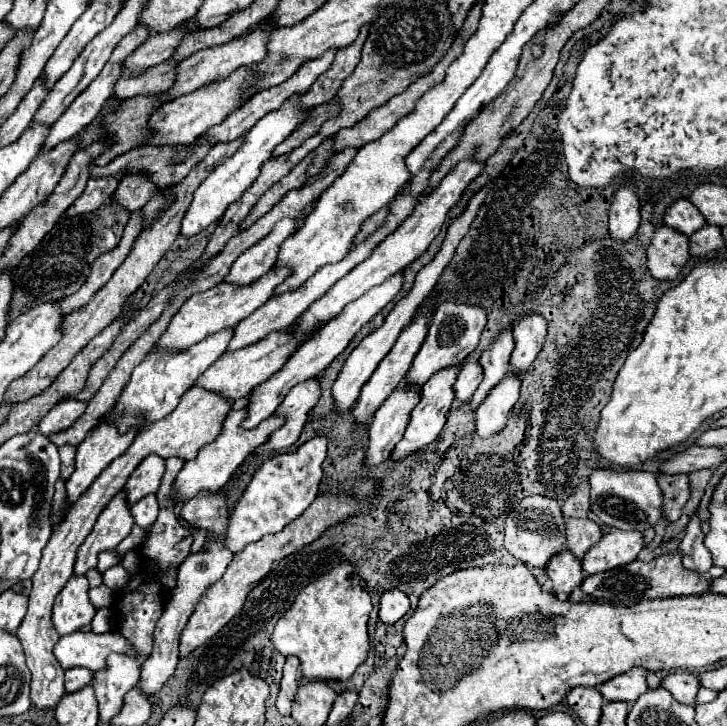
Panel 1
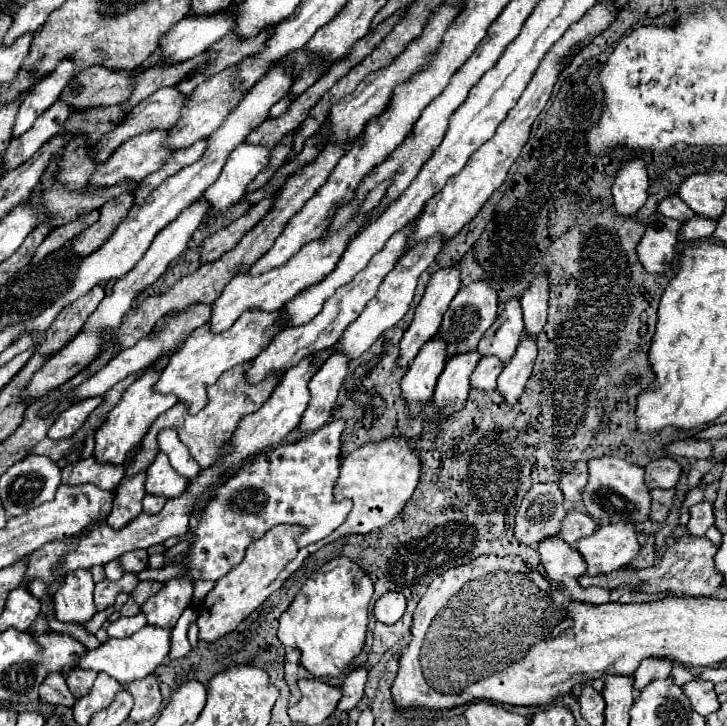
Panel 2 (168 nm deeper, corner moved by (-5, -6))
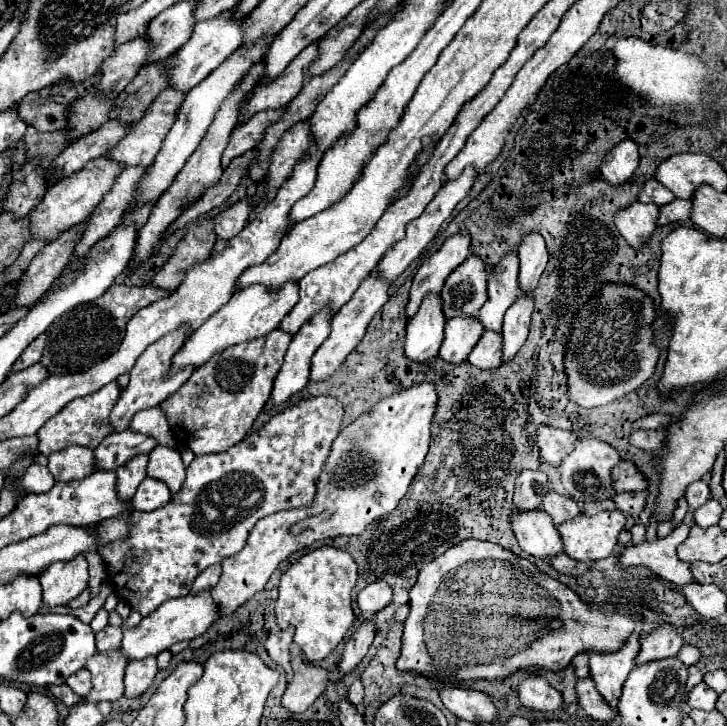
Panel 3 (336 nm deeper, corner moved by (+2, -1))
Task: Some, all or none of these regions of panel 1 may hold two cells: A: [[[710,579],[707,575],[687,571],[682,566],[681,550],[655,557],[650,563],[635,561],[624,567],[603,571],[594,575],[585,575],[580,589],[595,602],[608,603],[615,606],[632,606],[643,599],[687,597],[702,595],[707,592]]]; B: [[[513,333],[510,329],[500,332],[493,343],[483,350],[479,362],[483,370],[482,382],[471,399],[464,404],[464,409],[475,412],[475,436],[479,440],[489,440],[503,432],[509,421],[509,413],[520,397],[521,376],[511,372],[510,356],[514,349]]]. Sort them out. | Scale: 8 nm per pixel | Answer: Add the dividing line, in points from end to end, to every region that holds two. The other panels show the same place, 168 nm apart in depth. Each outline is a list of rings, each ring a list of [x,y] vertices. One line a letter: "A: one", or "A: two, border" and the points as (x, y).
A: one
B: two, border (510, 372), (489, 391), (488, 395), (477, 407), (476, 412)

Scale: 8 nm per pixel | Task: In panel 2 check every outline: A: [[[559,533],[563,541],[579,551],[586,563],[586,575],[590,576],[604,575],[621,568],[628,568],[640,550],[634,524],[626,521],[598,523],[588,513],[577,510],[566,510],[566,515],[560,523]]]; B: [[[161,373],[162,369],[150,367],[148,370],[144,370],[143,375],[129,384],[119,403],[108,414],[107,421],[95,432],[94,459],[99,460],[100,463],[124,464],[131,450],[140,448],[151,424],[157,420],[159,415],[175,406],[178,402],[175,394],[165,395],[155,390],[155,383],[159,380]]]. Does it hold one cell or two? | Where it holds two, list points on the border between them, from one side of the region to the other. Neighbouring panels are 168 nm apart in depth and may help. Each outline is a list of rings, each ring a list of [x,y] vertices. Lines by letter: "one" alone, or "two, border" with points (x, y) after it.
A: two, border (599, 523), (591, 534), (581, 537), (575, 543), (575, 546)
B: one

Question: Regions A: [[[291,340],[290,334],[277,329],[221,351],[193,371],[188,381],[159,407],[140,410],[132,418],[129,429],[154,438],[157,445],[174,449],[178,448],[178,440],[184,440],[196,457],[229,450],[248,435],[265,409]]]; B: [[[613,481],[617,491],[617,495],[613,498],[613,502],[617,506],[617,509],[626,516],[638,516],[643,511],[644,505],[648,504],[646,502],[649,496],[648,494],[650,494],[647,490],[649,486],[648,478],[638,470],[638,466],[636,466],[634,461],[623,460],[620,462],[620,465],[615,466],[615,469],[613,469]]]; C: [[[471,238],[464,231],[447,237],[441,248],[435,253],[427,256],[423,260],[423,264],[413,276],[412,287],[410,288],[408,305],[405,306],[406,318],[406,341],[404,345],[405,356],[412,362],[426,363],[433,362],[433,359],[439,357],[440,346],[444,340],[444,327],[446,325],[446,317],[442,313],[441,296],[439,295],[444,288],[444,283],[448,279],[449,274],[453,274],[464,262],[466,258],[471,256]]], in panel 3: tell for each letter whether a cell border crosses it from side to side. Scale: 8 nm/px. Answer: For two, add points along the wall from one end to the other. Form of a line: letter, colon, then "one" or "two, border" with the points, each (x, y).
A: two, border (159, 406), (172, 432), (178, 439)
B: two, border (646, 490), (639, 489), (617, 493)
C: two, border (438, 295), (430, 293), (420, 303), (419, 308), (408, 321)

